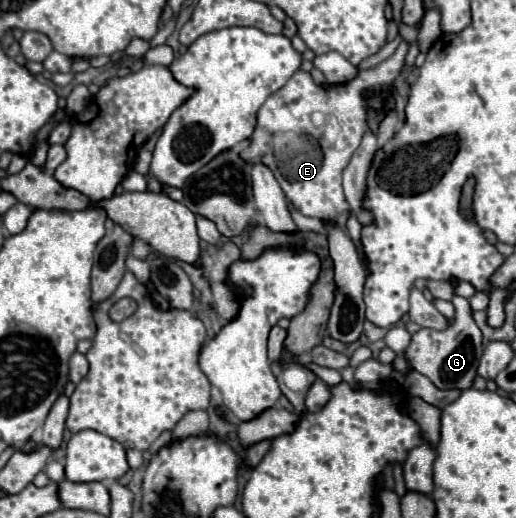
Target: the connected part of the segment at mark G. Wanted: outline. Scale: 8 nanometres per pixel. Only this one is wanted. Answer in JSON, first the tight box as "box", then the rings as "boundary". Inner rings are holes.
{"box":[405,297,483,389],"boundary":[[[453,297],[451,303],[455,305],[455,319],[453,323],[445,329],[445,331],[433,331],[433,329],[419,329],[409,347],[405,349],[405,361],[409,365],[411,371],[417,371],[421,375],[425,375],[427,379],[431,379],[431,383],[435,383],[435,387],[439,389],[471,389],[471,383],[477,377],[477,365],[483,353],[481,347],[481,331],[473,321],[473,311],[469,307],[469,301],[463,297]]]}

